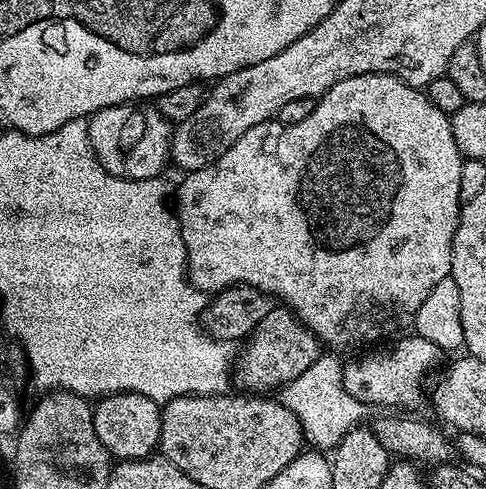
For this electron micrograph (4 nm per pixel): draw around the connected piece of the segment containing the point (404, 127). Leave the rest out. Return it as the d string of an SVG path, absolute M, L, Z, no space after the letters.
M392 74L350 76L350 80L334 84L334 88L317 98L316 107L310 116L306 116L306 120L298 120L298 124L289 126L284 126L279 120L258 124L250 128L246 136L238 136L238 140L234 140L234 144L230 144L222 156L183 175L184 183L180 191L174 194L174 209L176 219L180 222L182 240L186 244L188 279L205 292L219 292L229 286L242 285L258 288L263 294L271 294L273 299L294 311L304 327L314 332L314 336L327 349L329 346L332 352L355 351L391 339L403 331L400 330L403 326L411 327L415 323L418 308L422 308L434 284L451 275L452 237L456 234L462 205L458 183L462 177L463 163L458 144L454 144L451 117L434 108L423 89L406 84Z

